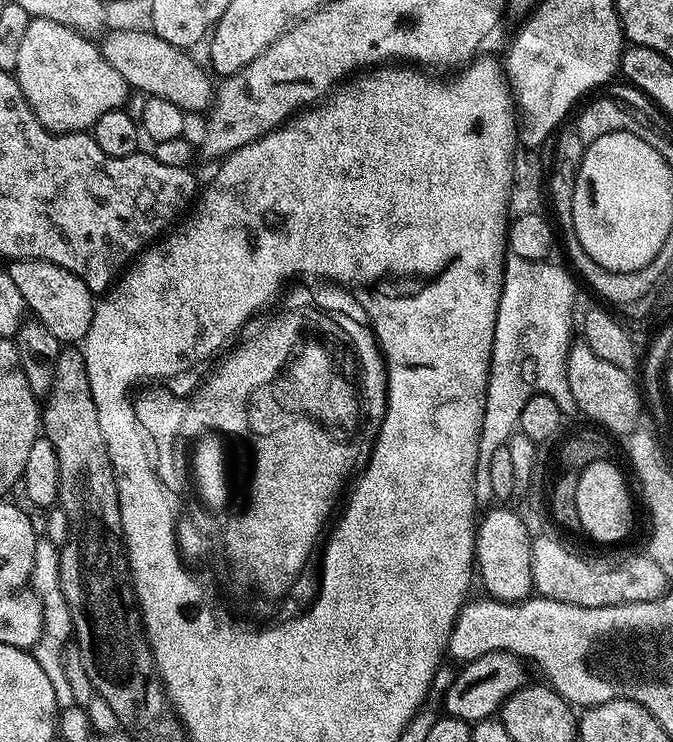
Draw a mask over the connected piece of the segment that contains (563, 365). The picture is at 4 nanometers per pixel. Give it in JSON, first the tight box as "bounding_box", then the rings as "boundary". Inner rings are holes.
{"bounding_box":[481,254,576,454],"boundary":[[[513,254],[505,259],[504,285],[492,343],[492,365],[484,395],[481,453],[487,454],[507,445],[513,432],[517,431],[522,406],[526,406],[532,396],[544,392],[560,398],[567,393],[568,350],[574,340],[572,307],[576,304],[576,284],[567,267],[559,268],[552,263],[527,260]]]}

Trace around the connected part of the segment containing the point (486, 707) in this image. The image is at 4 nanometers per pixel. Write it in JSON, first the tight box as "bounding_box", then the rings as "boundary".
{"bounding_box":[442,652,526,722],"boundary":[[[491,652],[465,663],[461,667],[464,669],[453,675],[451,686],[442,694],[443,711],[454,718],[469,722],[495,717],[499,713],[500,705],[509,700],[519,688],[524,687],[526,677],[523,667],[525,668],[525,665],[520,657],[508,652]]]}

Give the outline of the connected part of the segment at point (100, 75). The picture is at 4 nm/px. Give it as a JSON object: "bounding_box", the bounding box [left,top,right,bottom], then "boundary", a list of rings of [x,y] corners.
{"bounding_box":[14,18,130,132],"boundary":[[[32,18],[29,22],[19,48],[14,75],[26,102],[49,132],[88,132],[98,122],[98,118],[102,118],[102,114],[121,107],[125,103],[123,100],[130,95],[128,83],[122,78],[122,74],[118,74],[118,70],[114,70],[114,66],[106,62],[103,51],[92,44],[95,43],[89,37],[53,20]]]}

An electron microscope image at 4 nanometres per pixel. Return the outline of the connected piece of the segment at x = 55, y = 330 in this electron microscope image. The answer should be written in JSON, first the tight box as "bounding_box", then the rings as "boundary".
{"bounding_box":[6,260,97,346],"boundary":[[[8,260],[6,267],[14,286],[18,286],[18,294],[22,294],[25,309],[36,315],[33,317],[39,324],[46,326],[46,330],[65,345],[72,346],[83,341],[92,325],[97,301],[82,278],[45,260]]]}

